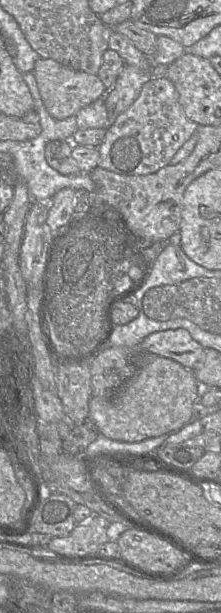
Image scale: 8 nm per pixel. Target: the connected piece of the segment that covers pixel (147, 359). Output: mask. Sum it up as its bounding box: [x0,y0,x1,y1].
[89,349,198,442]

